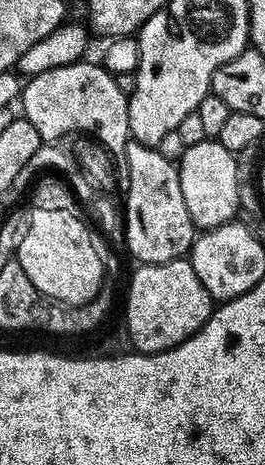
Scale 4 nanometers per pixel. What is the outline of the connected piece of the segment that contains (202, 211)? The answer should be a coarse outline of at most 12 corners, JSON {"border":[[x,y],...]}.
{"border":[[217,139],[176,162],[195,230],[238,214],[238,161]]}

